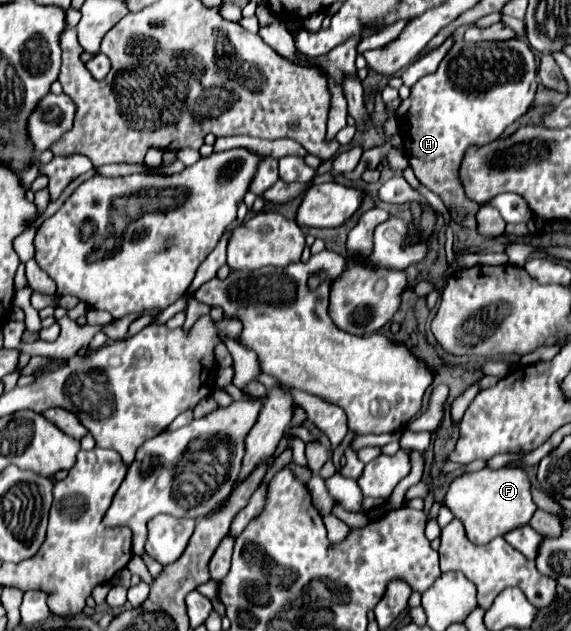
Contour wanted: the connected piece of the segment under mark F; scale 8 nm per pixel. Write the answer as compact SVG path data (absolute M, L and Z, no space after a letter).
M506 465L502 469L486 467L482 471L456 477L444 495L444 505L462 521L468 539L476 545L490 543L494 537L504 535L504 531L512 531L512 527L522 527L536 511L530 495L530 479L514 465Z

